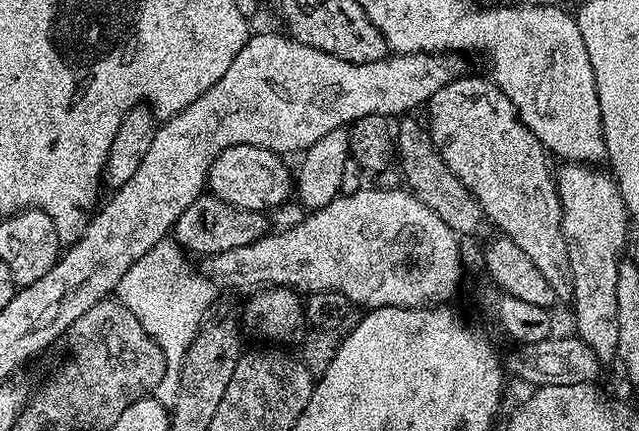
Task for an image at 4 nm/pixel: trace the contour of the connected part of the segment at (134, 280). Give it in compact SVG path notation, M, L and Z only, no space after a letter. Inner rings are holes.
M164 239L156 243L117 283L114 296L133 315L137 317L137 323L154 339L157 347L161 349L161 355L165 357L165 363L169 368L161 379L161 383L155 390L155 400L168 407L175 404L175 387L177 373L174 368L176 363L185 359L185 351L189 351L189 343L197 335L200 325L207 320L217 300L217 287L202 272L193 270L187 266L188 254L182 245L174 239Z

